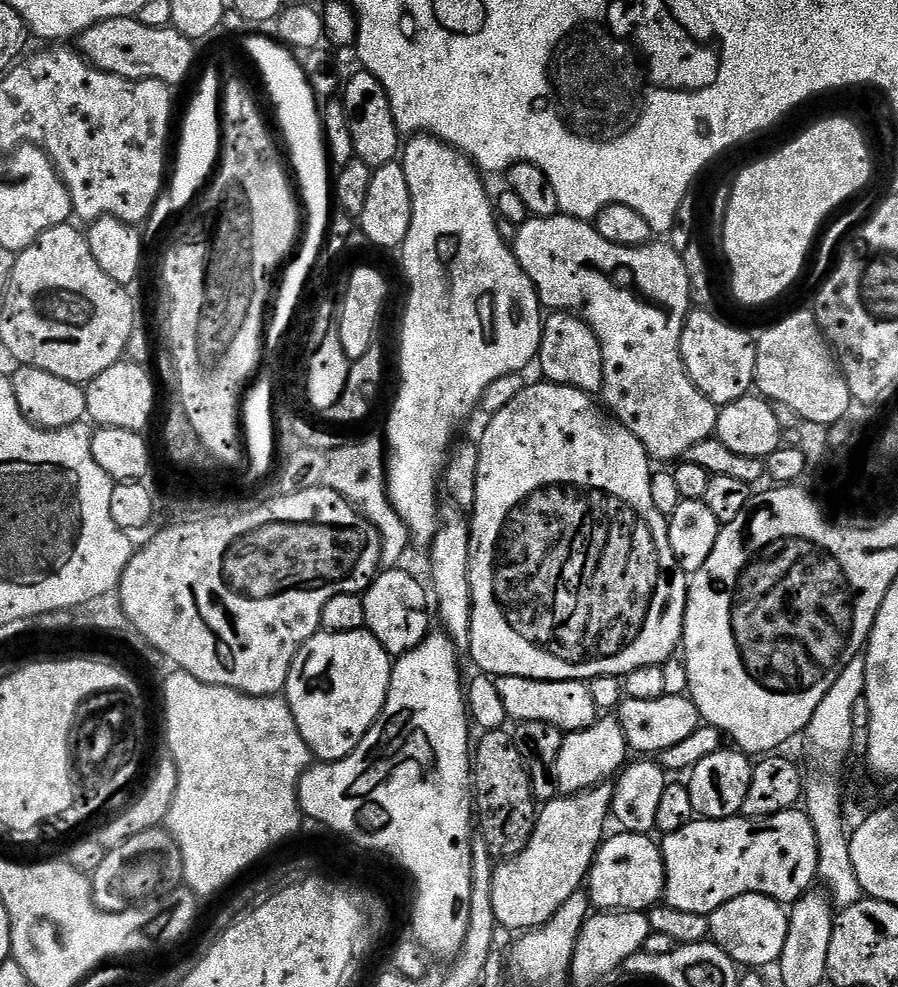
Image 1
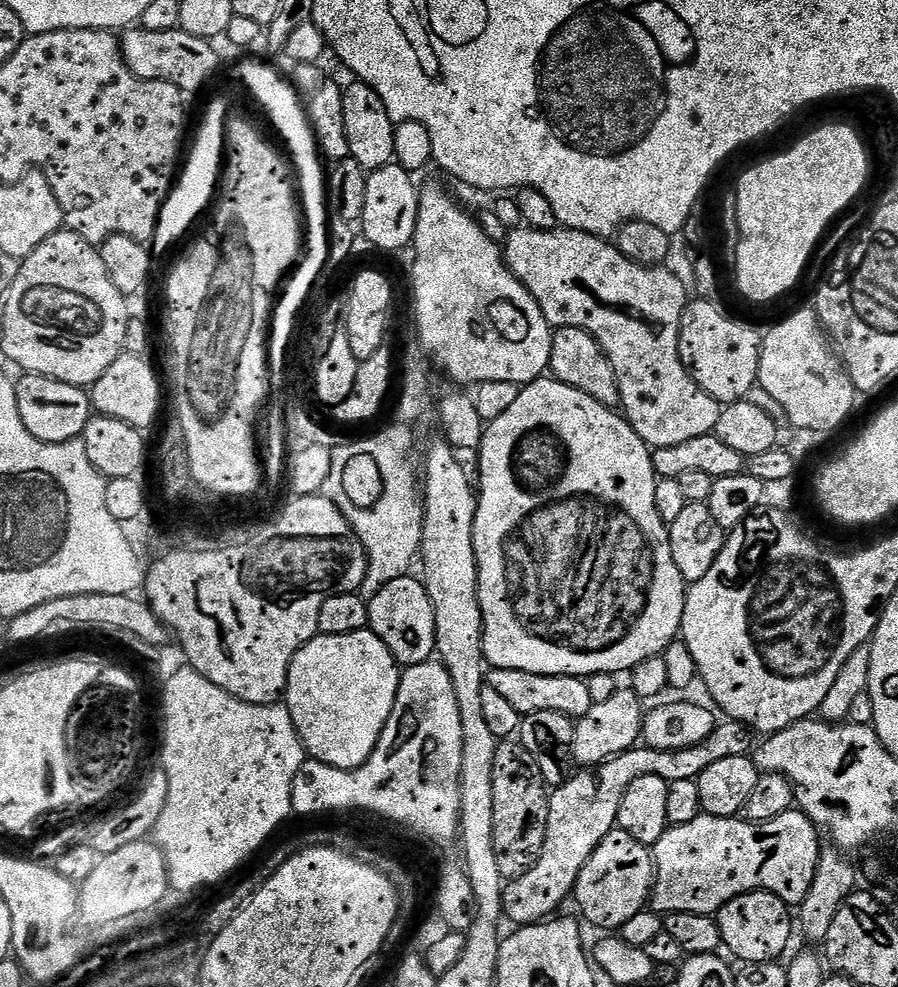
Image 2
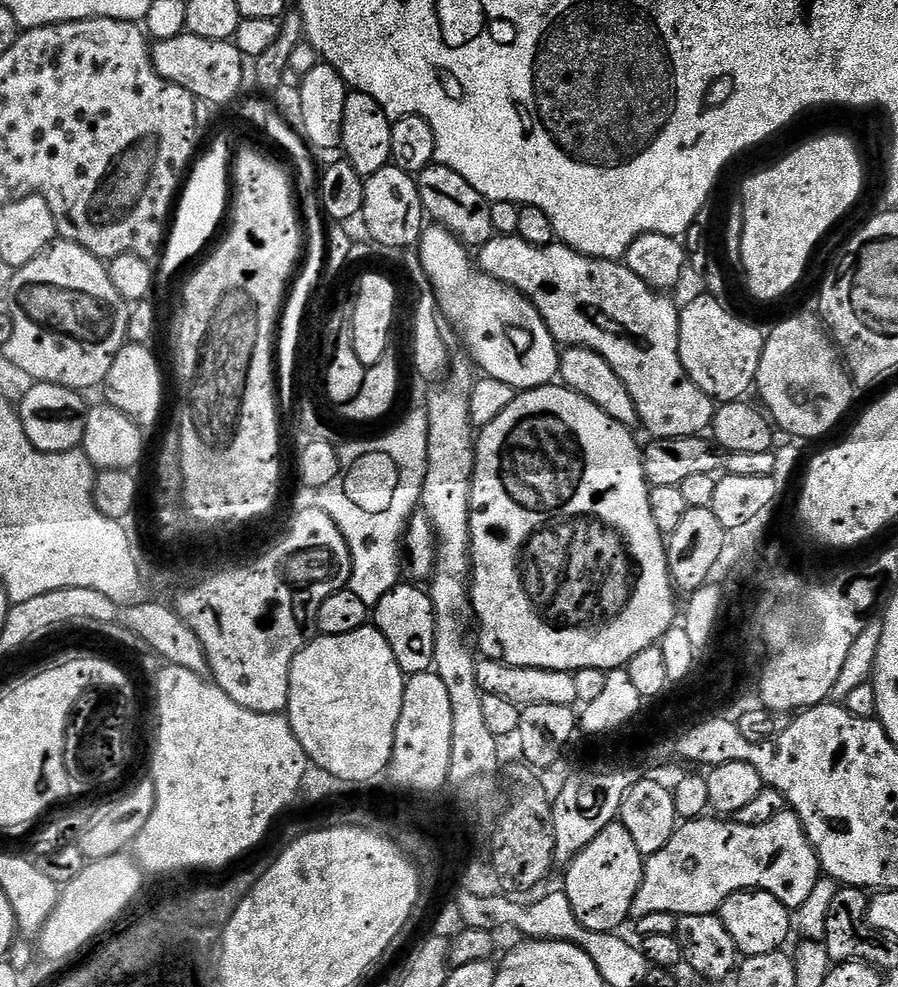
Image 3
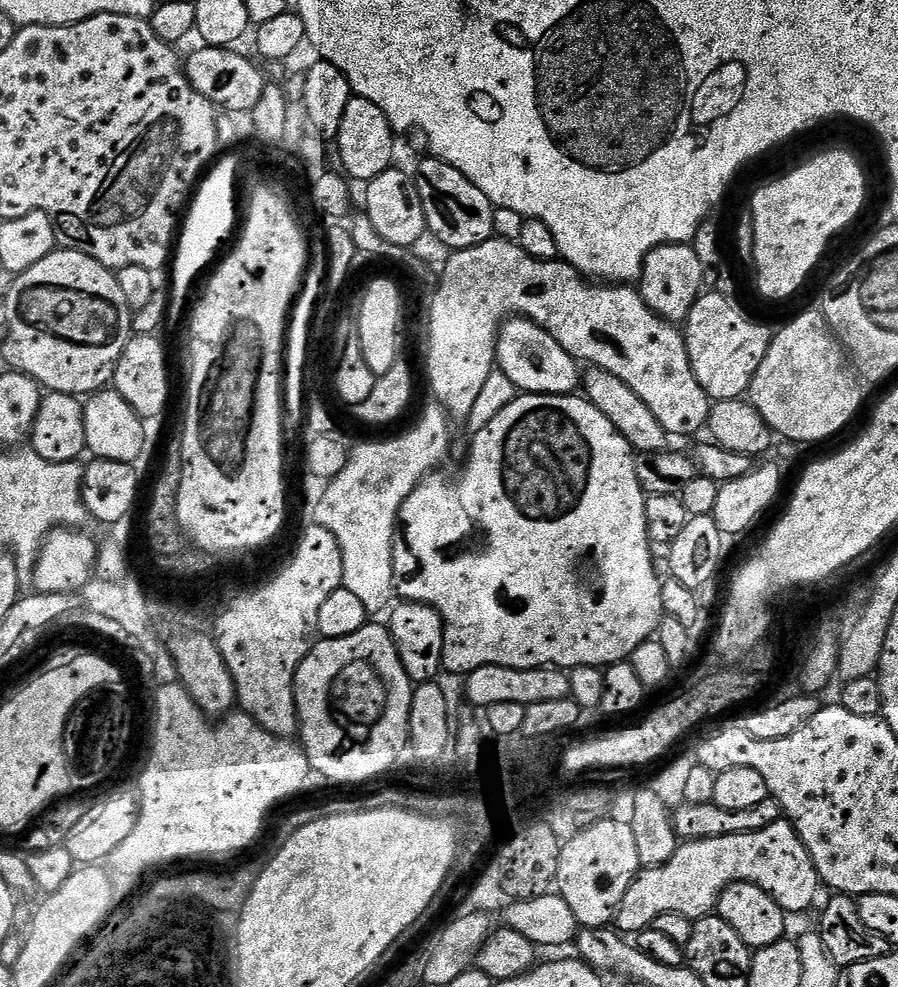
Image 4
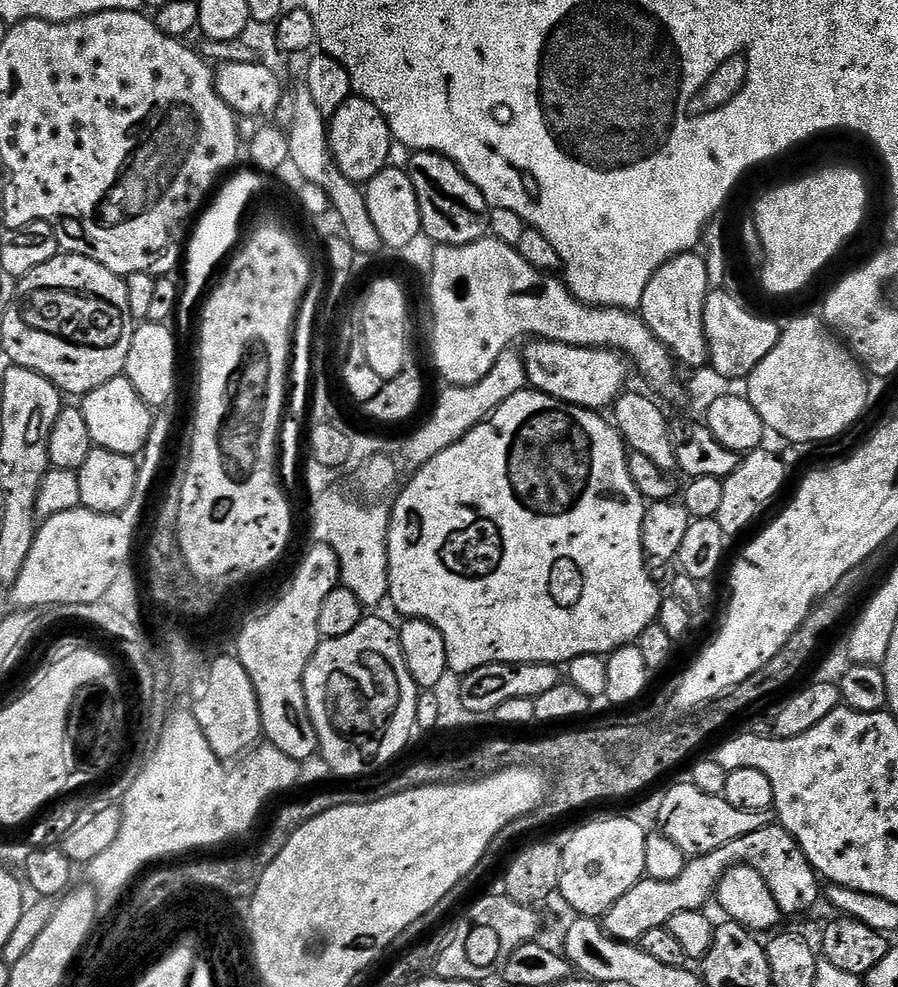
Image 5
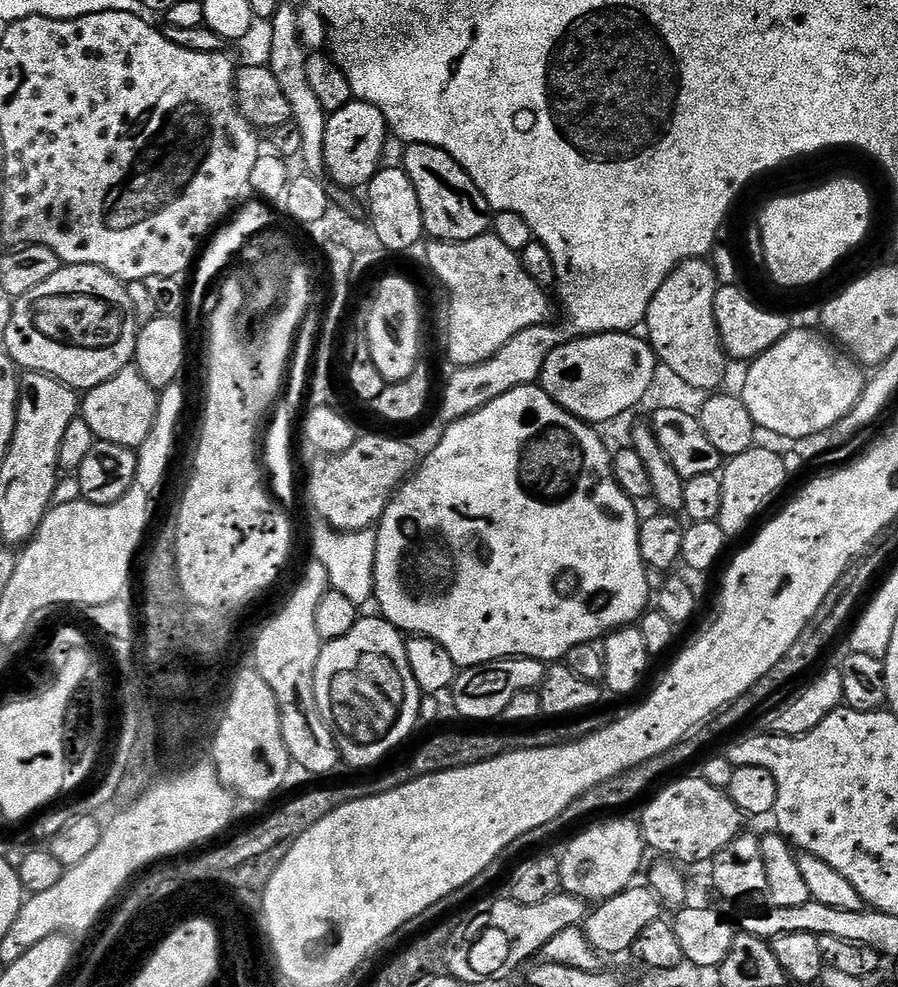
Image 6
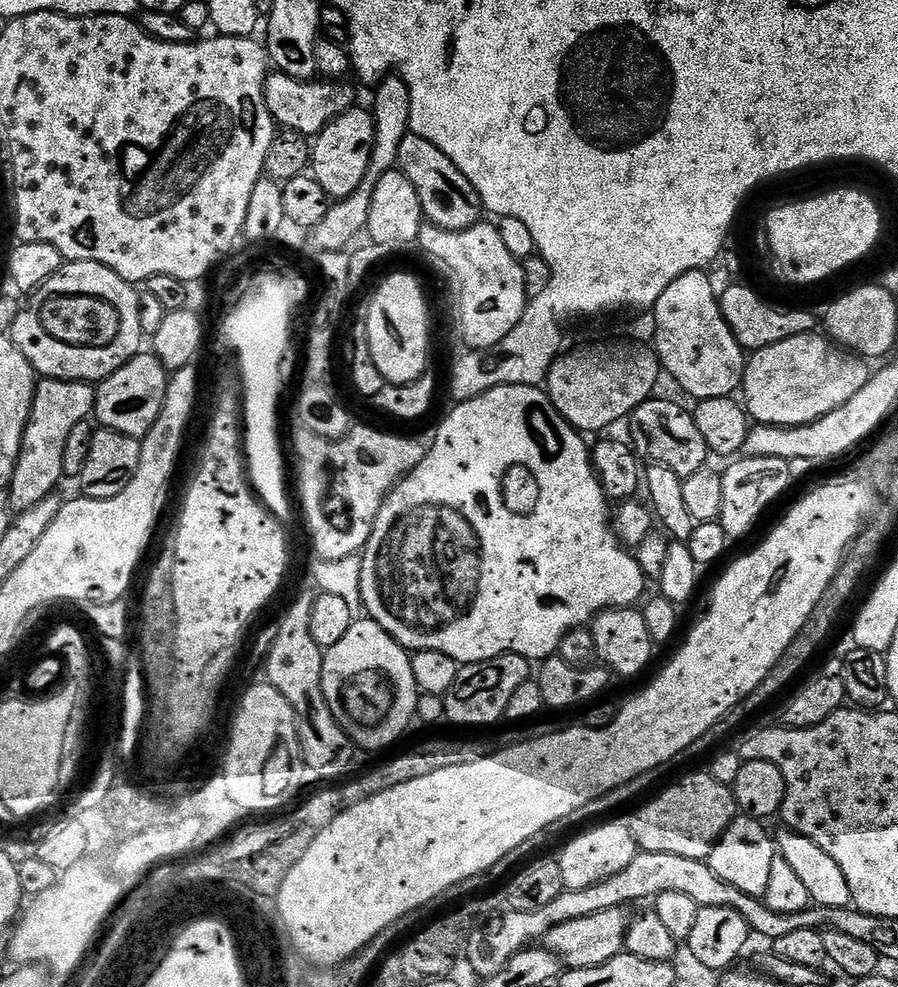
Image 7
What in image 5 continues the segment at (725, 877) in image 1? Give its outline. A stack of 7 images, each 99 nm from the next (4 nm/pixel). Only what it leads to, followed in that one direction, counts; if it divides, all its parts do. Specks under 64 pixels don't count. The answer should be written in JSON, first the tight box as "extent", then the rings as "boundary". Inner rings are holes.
{"extent":[602,822,821,942],"boundary":[[[772,822],[762,830],[754,830],[754,834],[746,834],[746,838],[734,838],[734,842],[722,846],[722,850],[714,850],[705,856],[689,859],[685,863],[682,874],[678,874],[678,878],[673,880],[650,880],[647,878],[640,880],[630,890],[626,890],[626,894],[622,894],[622,898],[618,898],[618,902],[614,902],[614,906],[610,906],[610,910],[602,918],[603,926],[608,931],[608,935],[613,936],[615,940],[638,942],[642,938],[642,934],[646,934],[646,930],[665,927],[668,920],[674,918],[674,914],[682,914],[682,910],[701,911],[705,907],[704,903],[715,897],[718,882],[724,877],[726,870],[733,868],[736,864],[745,864],[758,870],[758,874],[762,874],[766,886],[770,886],[770,890],[778,902],[781,913],[788,915],[789,912],[790,915],[796,916],[799,912],[808,912],[815,906],[819,896],[821,899],[821,877],[812,869],[812,863],[806,858],[806,854],[798,846],[796,839],[785,828],[780,827],[779,823]]]}

